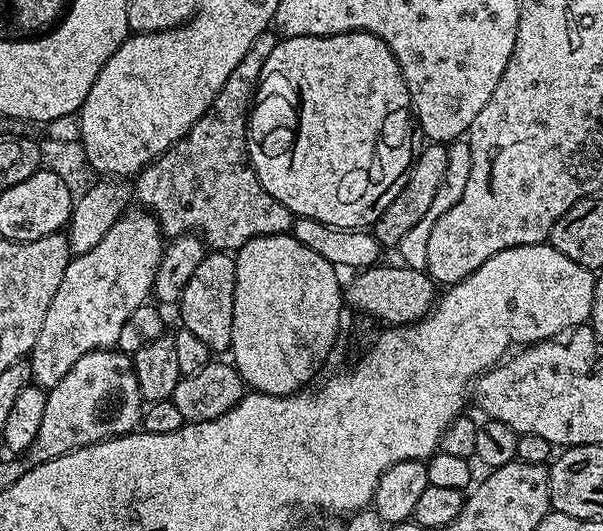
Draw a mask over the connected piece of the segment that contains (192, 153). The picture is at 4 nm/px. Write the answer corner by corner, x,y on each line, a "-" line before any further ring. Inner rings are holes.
273,30
259,34
259,38
251,42
251,50
243,54
239,66
235,66
227,82
223,82
223,90
215,94
215,102
211,102
203,118
190,126
189,133
179,138
179,142
171,145
159,159
153,160
142,172
137,173
136,203
141,203
138,205
161,223
162,233
166,237
196,234
204,239
210,249
232,253
251,242
251,238
283,236
292,229
295,219
293,212
263,190
255,170
249,167
249,147
245,141
245,135
249,132
249,113
253,110
257,85
261,83
261,71
267,58
271,58
271,50
275,50
278,39
278,33

